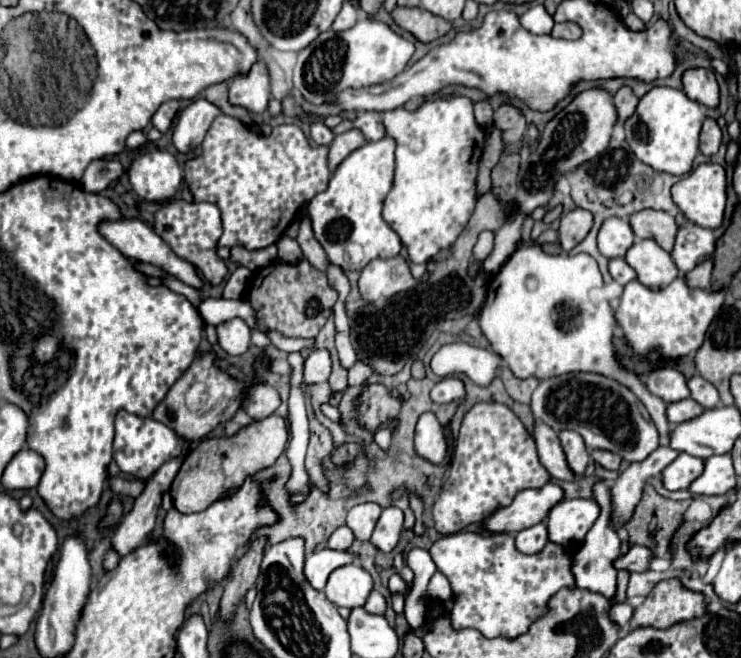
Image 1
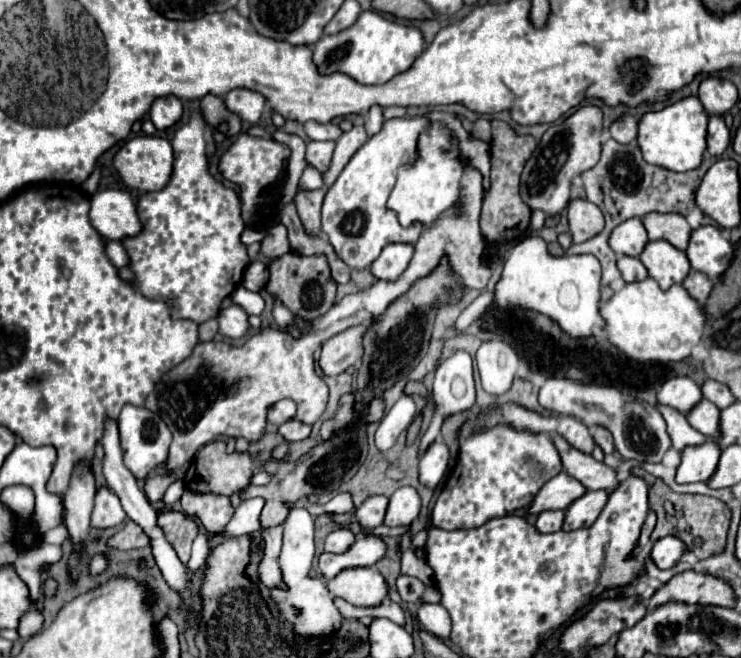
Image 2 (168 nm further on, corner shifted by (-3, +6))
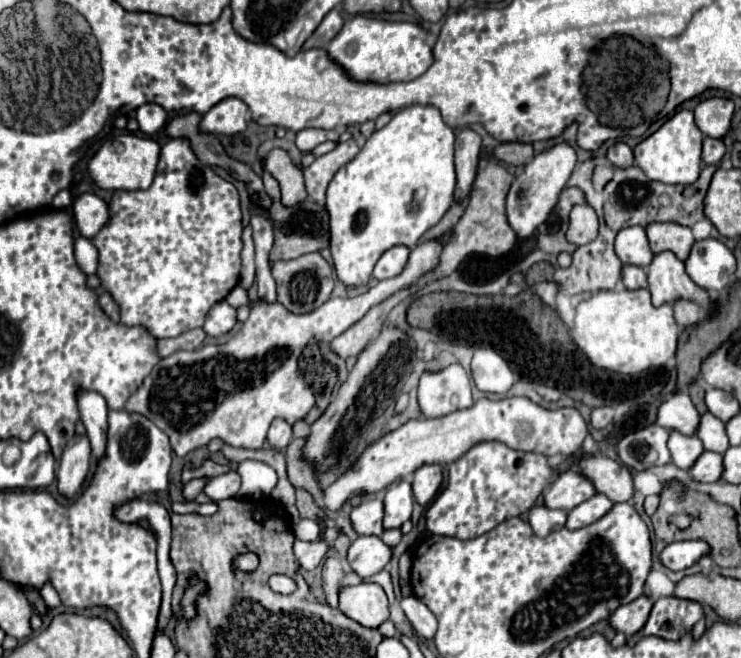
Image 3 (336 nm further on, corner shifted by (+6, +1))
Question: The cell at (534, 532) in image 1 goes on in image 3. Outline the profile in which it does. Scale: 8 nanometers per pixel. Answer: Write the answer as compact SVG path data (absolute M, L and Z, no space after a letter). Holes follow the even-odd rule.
M536 505L528 513L528 523L538 537L546 537L556 529L566 525L568 513L564 509L548 509L546 505Z

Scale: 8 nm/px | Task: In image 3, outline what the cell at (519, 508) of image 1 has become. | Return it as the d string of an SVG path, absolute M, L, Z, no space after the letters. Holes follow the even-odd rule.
M570 469L566 473L560 473L558 479L546 489L544 505L550 509L572 511L576 505L584 503L594 495L596 489L592 481L580 469Z

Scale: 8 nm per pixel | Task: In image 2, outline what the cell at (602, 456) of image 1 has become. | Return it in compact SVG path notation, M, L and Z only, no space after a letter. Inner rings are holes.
M593 426L593 428L591 428L591 436L593 436L595 444L597 444L597 446L601 446L601 450L603 450L605 454L613 454L613 452L615 452L613 438L611 438L611 434L609 434L605 428Z

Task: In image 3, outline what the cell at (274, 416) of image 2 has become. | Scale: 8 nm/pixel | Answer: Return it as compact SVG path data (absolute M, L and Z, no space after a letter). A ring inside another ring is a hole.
M274 419L270 429L268 429L268 443L274 447L274 449L284 449L290 445L292 441L292 427L290 423L286 423L284 419Z

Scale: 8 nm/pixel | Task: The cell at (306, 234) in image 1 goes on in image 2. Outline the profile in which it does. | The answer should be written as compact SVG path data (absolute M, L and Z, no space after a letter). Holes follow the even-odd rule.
M325 190L295 194L297 212L299 212L299 218L301 218L305 232L309 236L321 234L321 202L323 202L323 196L325 196Z

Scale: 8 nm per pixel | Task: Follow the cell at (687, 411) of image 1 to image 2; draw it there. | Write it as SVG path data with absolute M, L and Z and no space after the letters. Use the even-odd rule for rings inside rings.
M705 398L695 404L691 412L687 412L687 420L697 432L705 434L707 438L715 438L719 434L719 408Z

